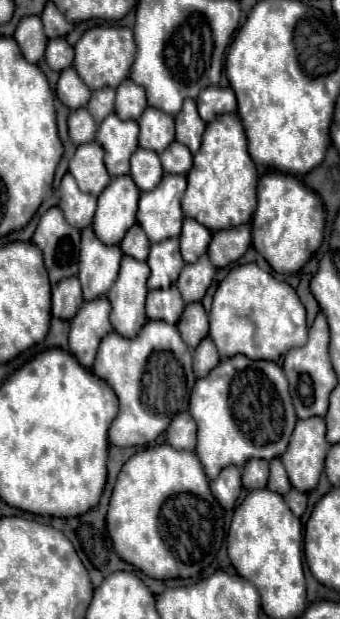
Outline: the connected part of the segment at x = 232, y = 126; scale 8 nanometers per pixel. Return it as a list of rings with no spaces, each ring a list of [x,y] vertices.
[[[221,115],[207,125],[201,149],[195,153],[193,167],[187,175],[187,191],[183,195],[183,213],[197,219],[209,231],[221,231],[249,223],[257,205],[255,199],[257,169],[247,153],[247,137],[237,115]]]

